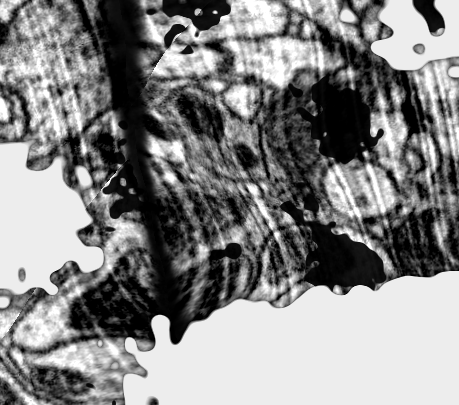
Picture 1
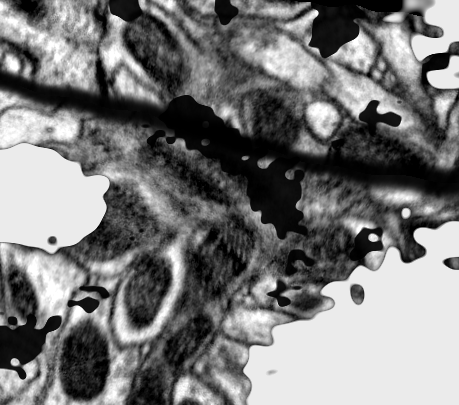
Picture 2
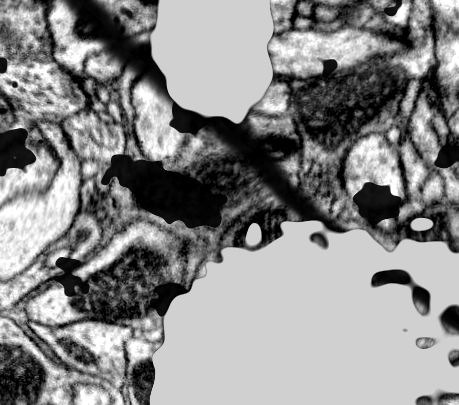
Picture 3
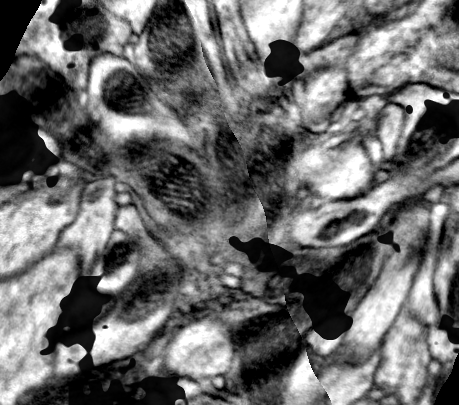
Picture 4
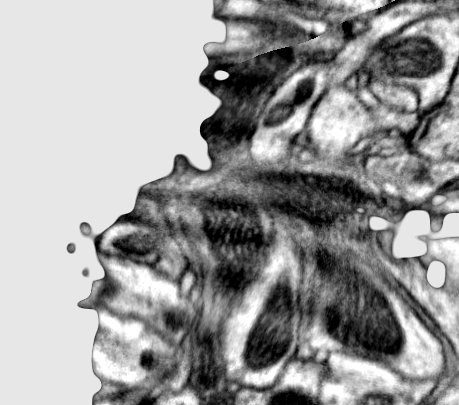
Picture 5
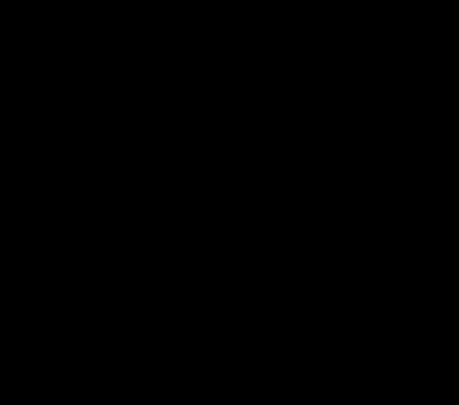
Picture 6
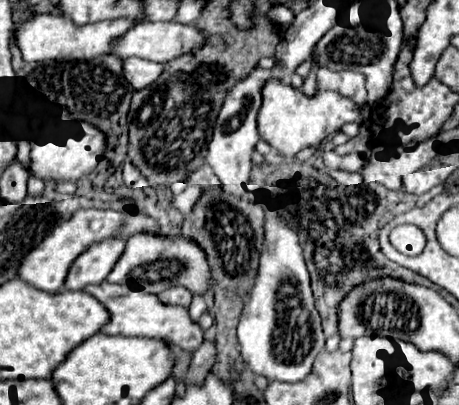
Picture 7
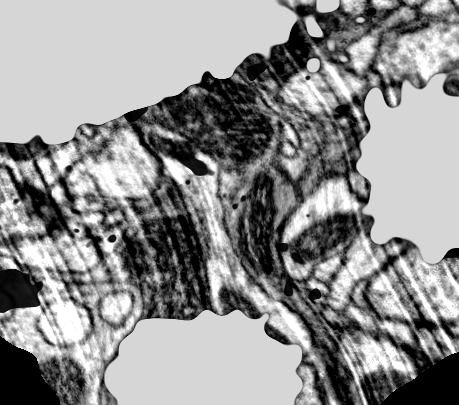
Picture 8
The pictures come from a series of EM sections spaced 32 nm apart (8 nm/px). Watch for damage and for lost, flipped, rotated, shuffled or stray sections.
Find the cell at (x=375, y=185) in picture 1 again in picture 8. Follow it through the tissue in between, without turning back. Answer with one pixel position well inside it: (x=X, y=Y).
(x=318, y=89)

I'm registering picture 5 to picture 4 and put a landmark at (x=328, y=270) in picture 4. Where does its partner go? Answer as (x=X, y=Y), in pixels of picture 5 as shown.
(x=244, y=93)

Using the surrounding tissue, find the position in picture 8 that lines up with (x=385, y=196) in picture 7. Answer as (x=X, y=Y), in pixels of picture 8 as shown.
(x=119, y=257)

